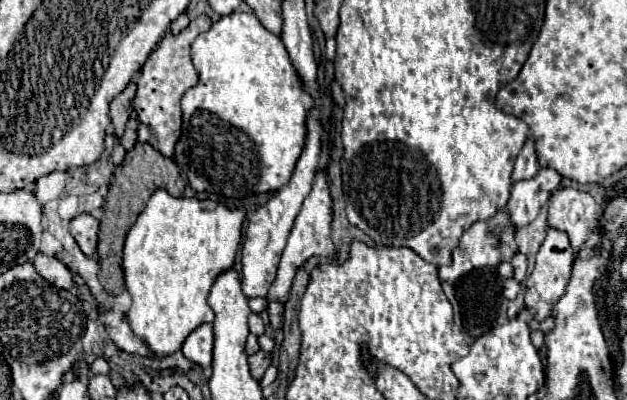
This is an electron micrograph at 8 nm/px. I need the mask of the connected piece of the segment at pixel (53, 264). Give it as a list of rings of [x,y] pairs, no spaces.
[[[37,254],[35,260],[33,260],[33,266],[35,266],[35,270],[37,270],[45,280],[49,280],[53,286],[63,288],[63,290],[73,290],[71,272],[69,272],[69,268],[67,268],[63,262],[59,262],[57,258],[47,256],[47,254]]]

